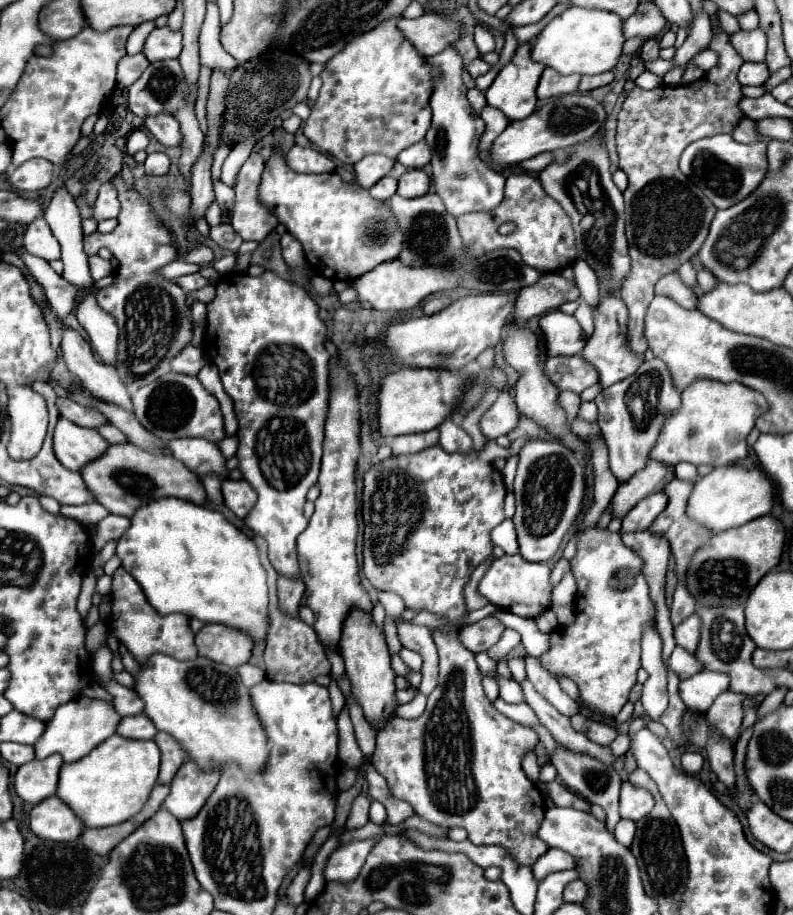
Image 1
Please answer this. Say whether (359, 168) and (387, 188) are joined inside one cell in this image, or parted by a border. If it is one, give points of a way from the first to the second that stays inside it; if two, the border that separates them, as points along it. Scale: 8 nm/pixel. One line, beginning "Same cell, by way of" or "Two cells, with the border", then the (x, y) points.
Two cells, with the border (369, 190), (374, 185), (376, 185), (376, 183), (380, 179), (382, 179), (382, 177), (389, 175)

